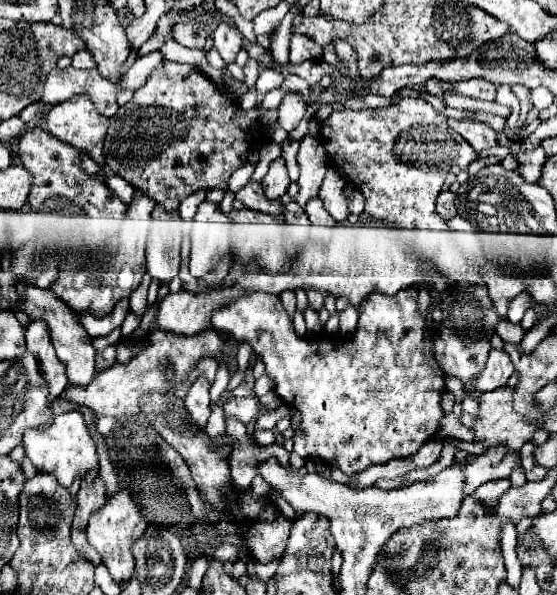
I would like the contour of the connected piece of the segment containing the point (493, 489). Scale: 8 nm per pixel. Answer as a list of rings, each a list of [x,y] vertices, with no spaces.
[[[497,479],[497,481],[487,481],[485,485],[475,489],[475,497],[485,505],[485,509],[489,509],[489,513],[493,513],[493,509],[497,509],[497,501],[499,497],[511,487],[509,479]]]

